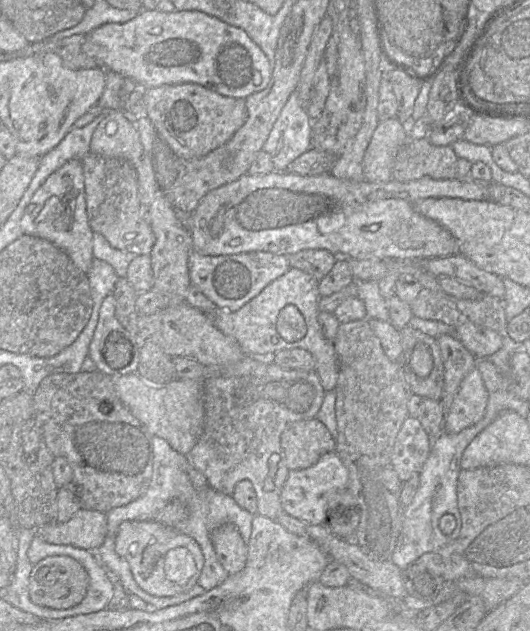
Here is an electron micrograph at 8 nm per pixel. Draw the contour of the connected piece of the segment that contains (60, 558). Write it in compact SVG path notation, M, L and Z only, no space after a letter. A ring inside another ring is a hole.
M67 555L48 556L33 564L29 576L29 596L33 603L52 609L68 609L86 596L89 575L76 559Z

